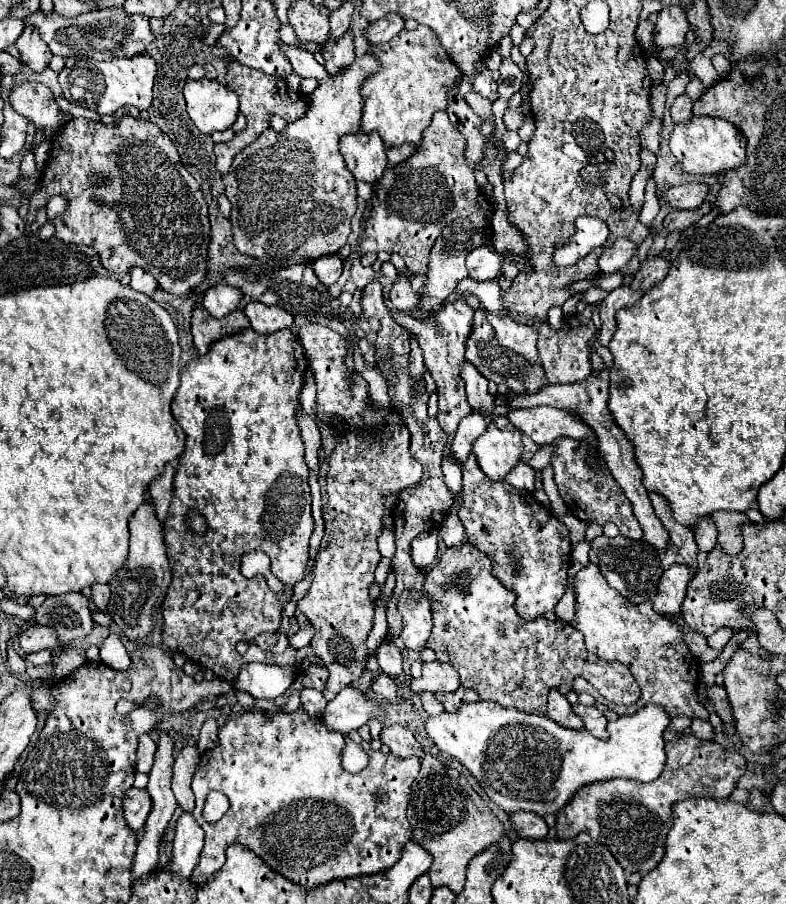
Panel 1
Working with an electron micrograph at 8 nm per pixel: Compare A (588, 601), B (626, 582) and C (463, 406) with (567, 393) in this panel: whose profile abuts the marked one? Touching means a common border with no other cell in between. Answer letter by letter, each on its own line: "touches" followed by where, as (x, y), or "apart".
A: apart
B: touches (651, 545)
C: apart

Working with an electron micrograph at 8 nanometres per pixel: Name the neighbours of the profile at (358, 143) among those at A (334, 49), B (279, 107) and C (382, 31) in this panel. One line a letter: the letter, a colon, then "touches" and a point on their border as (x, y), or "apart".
A: apart
B: apart
C: apart

